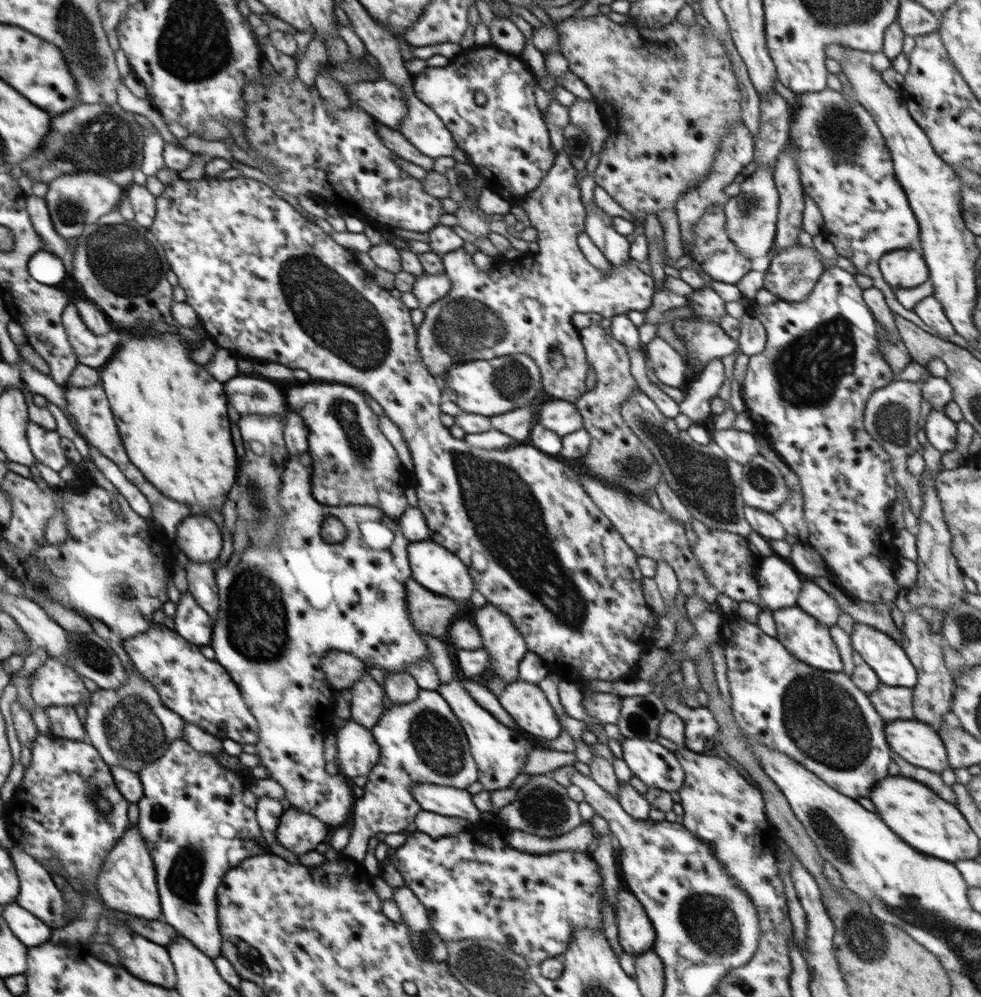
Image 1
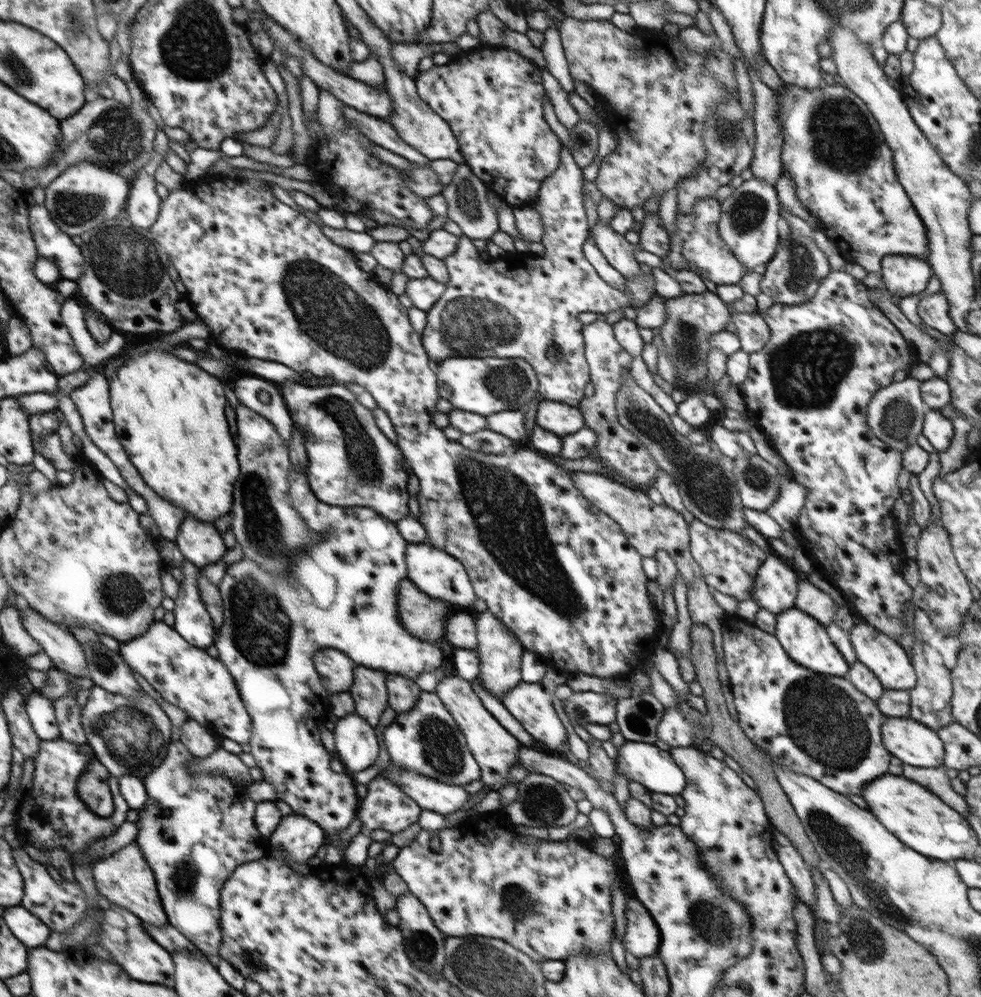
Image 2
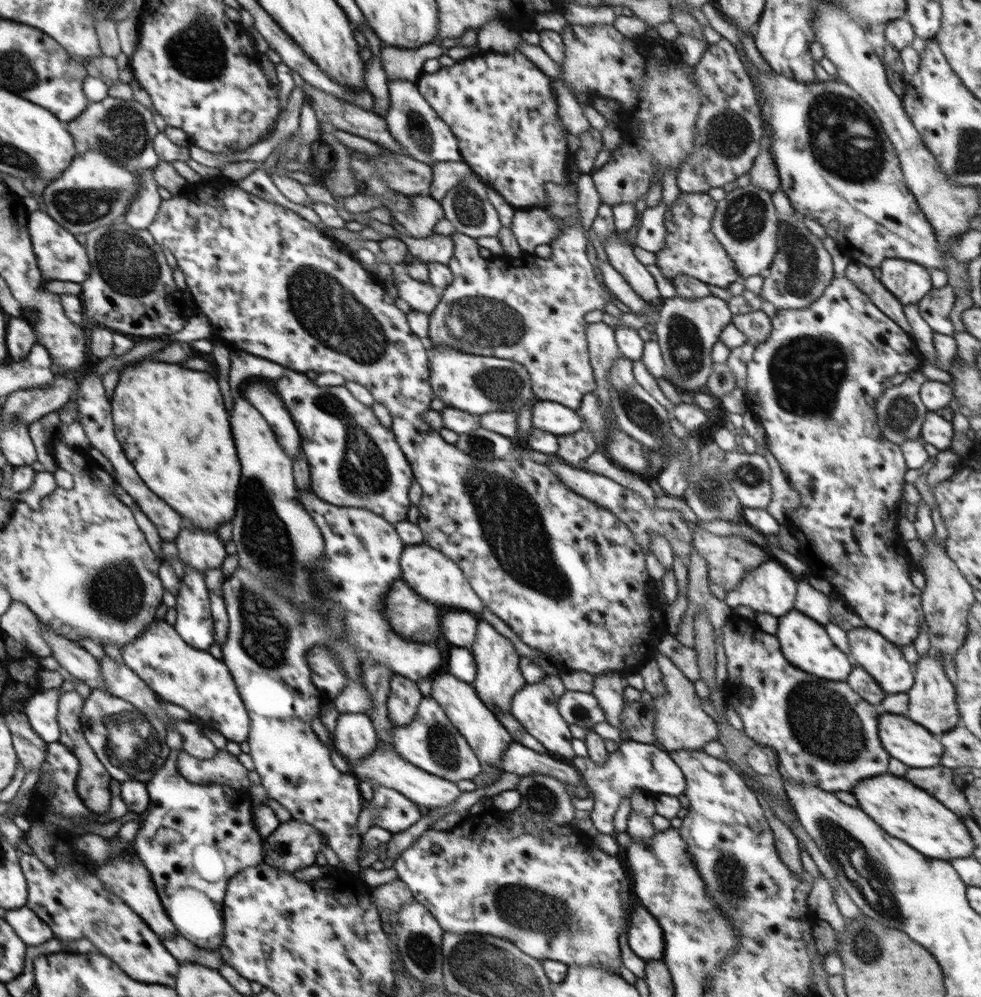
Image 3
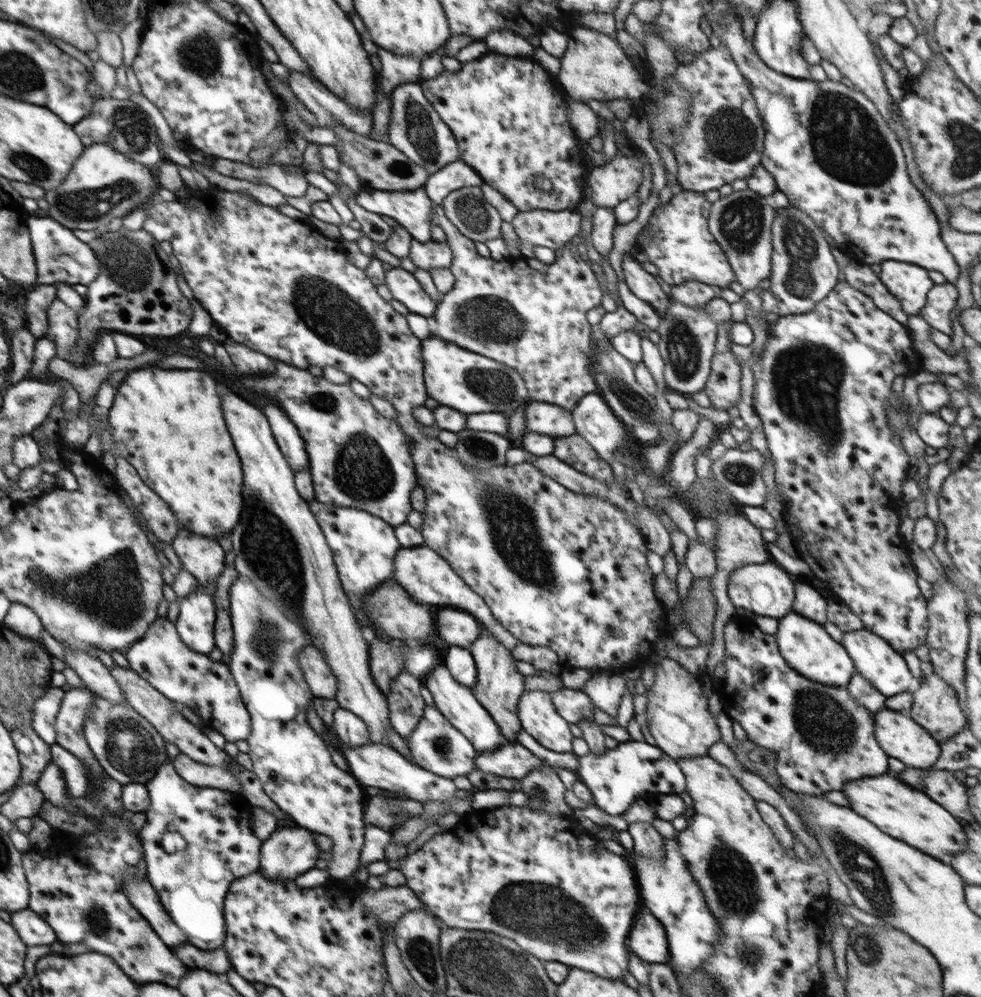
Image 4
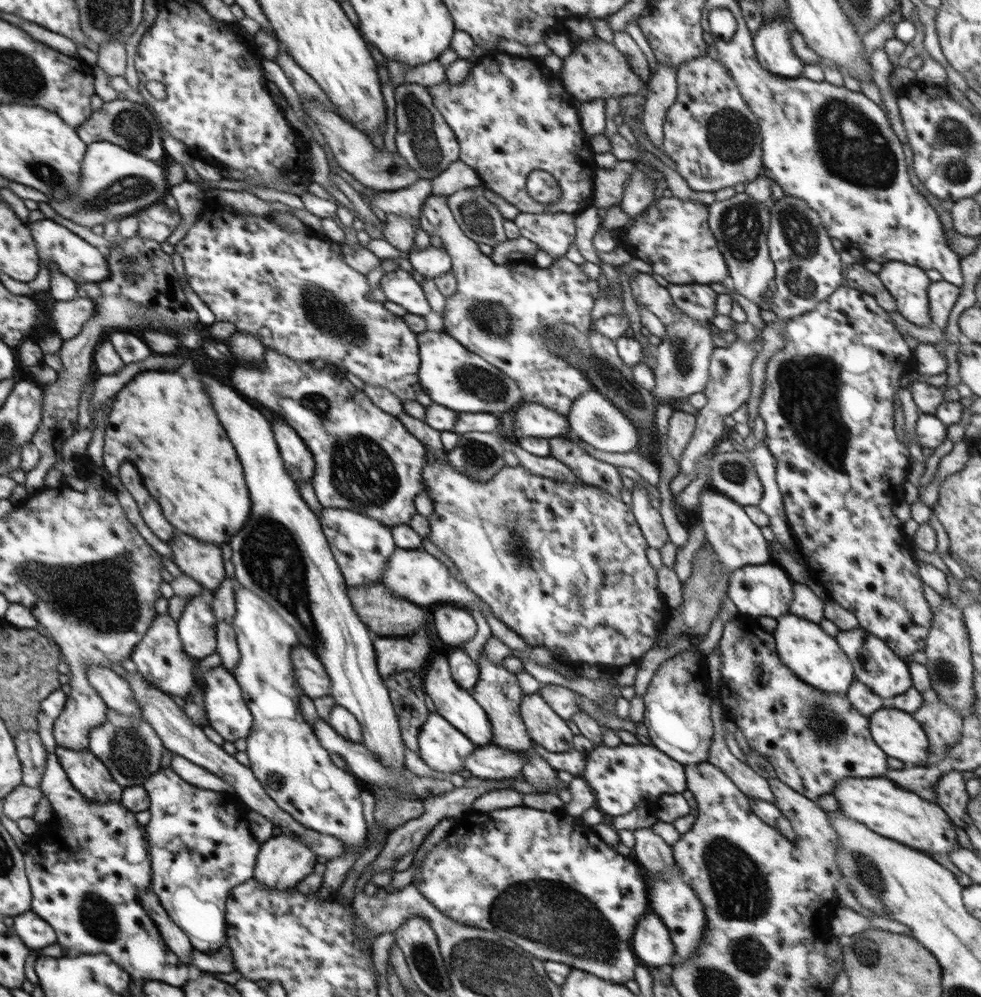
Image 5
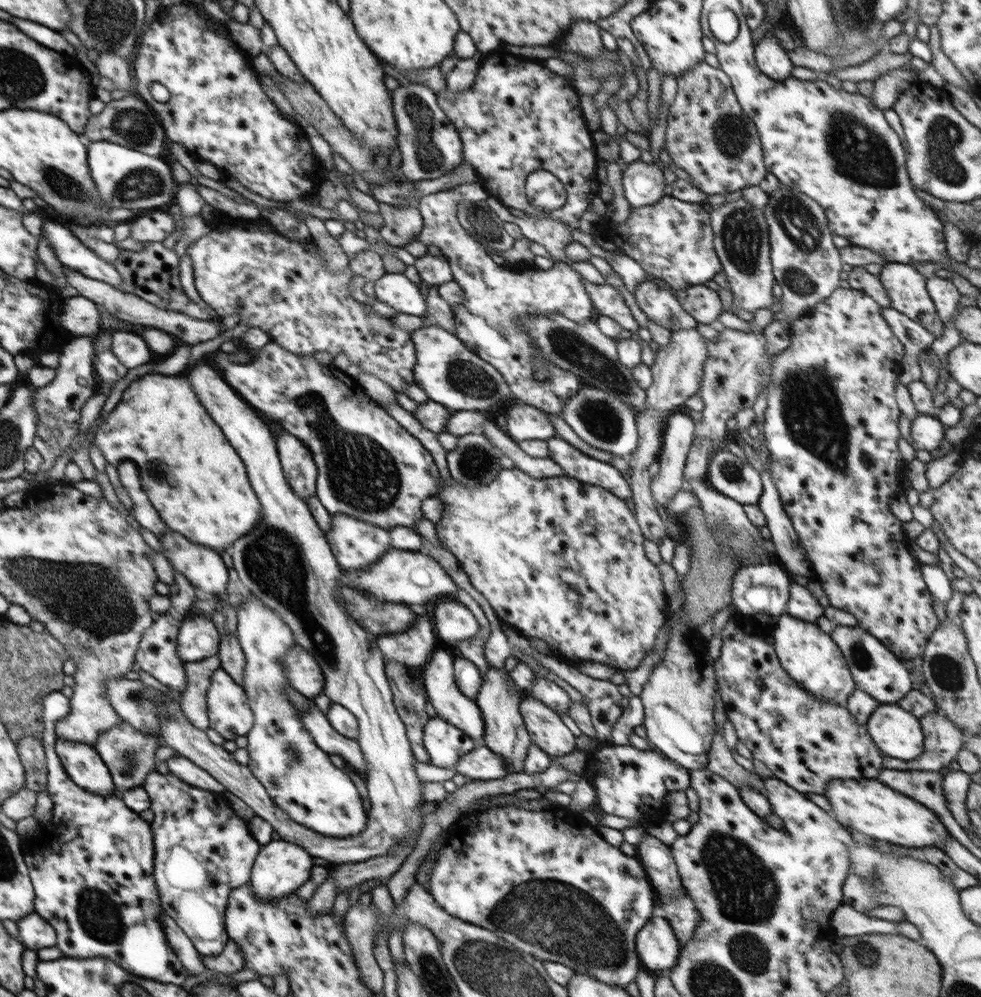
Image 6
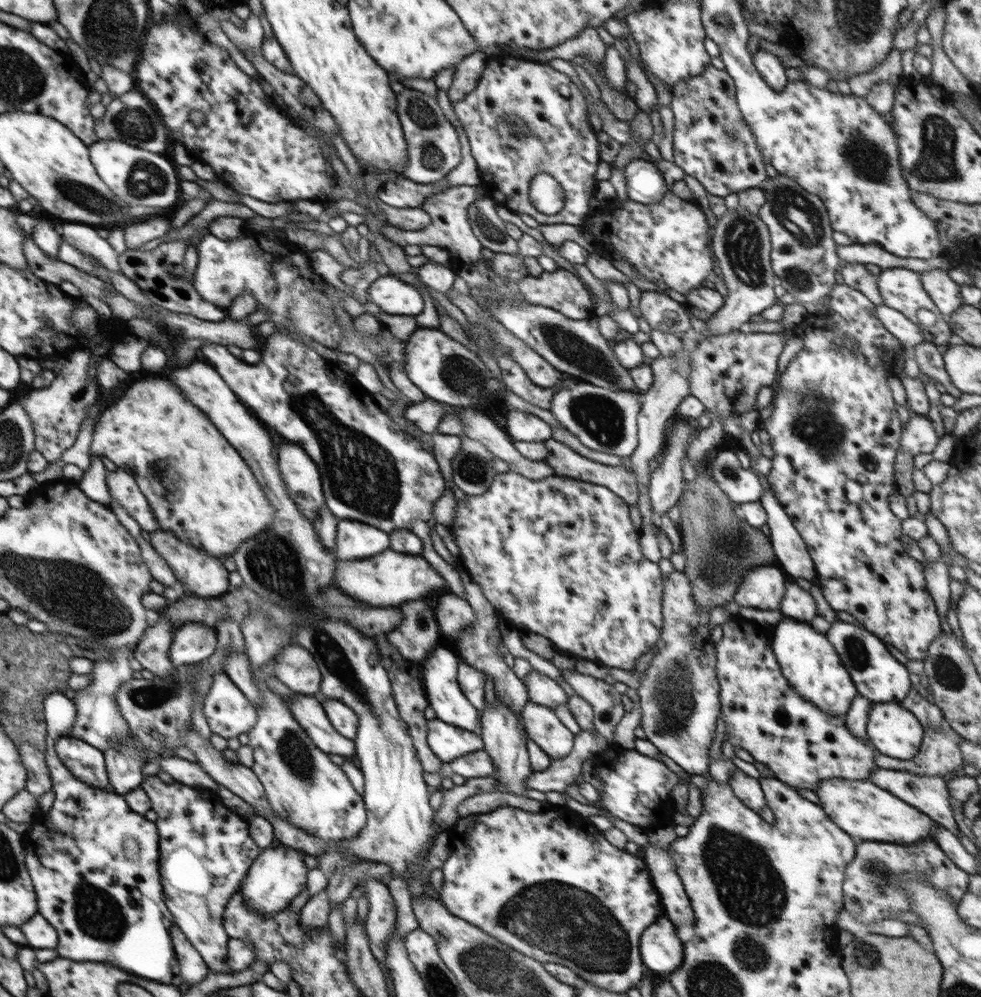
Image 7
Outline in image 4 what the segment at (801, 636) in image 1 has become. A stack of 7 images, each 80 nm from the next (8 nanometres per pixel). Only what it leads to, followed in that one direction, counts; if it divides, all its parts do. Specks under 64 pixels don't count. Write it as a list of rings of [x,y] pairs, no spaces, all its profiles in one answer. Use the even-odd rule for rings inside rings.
[[[791,611],[779,618],[775,639],[784,660],[810,681],[826,686],[847,688],[856,672],[853,660],[846,649],[824,630],[823,625],[804,618],[801,614]]]

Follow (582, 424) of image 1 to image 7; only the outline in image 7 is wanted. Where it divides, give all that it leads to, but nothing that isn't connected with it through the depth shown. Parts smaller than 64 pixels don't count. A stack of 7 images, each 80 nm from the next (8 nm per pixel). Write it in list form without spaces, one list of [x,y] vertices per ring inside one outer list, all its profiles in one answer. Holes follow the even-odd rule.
[[[506,410],[506,432],[514,441],[544,442],[552,437],[551,426],[523,410]]]

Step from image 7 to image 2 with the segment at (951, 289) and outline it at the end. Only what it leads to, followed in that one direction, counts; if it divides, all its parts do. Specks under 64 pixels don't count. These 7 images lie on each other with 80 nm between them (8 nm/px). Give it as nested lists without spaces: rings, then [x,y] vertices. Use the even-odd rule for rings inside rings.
[[[942,291],[929,294],[920,300],[918,314],[930,328],[946,336],[954,336],[957,328],[949,315],[950,303]]]

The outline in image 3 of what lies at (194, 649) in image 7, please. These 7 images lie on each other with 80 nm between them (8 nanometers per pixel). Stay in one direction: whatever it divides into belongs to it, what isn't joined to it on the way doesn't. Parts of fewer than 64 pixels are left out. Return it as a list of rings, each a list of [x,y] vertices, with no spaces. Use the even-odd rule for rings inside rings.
[[[184,565],[185,575],[176,594],[177,617],[173,627],[184,642],[202,651],[216,644],[209,590],[202,573]]]

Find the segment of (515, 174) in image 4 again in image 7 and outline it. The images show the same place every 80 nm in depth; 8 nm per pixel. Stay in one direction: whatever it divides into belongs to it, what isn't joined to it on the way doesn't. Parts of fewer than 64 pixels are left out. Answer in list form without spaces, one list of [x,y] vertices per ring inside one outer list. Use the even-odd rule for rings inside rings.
[[[494,55],[488,57],[476,88],[462,100],[451,102],[451,105],[468,137],[471,154],[481,174],[480,185],[485,196],[512,212],[529,214],[541,225],[583,226],[590,214],[590,199],[597,192],[598,181],[594,178],[594,173],[601,156],[597,132],[588,120],[587,101],[569,76],[554,70],[549,63],[539,63],[515,55]],[[541,172],[554,176],[565,193],[563,209],[557,214],[546,215],[538,212],[528,198],[531,182]]]

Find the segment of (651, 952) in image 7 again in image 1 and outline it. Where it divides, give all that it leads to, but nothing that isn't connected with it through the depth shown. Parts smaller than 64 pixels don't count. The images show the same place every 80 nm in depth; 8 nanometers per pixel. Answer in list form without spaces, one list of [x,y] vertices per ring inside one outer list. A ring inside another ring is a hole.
[[[618,890],[617,909],[614,911],[618,940],[624,953],[638,956],[653,950],[656,933],[642,903],[629,891]]]

